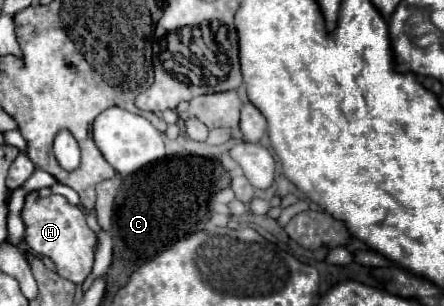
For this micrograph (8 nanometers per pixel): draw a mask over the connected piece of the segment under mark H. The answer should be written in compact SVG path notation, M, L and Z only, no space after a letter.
M33 190L25 196L21 218L25 224L25 242L29 250L37 256L53 260L59 276L71 280L73 284L83 284L83 280L91 274L93 268L93 254L97 240L95 232L85 222L85 210L81 206L71 204L65 196L51 194L43 198L39 196L37 190Z

